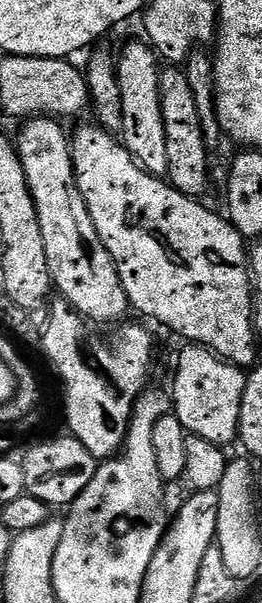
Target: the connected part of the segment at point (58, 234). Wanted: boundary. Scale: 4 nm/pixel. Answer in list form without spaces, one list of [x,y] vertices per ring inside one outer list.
[[[31,119],[26,122],[23,134],[17,137],[19,159],[24,167],[28,187],[32,199],[35,200],[37,215],[40,217],[42,238],[45,241],[45,256],[48,260],[48,271],[54,281],[58,296],[66,301],[75,312],[80,313],[88,322],[99,325],[111,325],[122,322],[129,313],[129,302],[125,295],[125,287],[121,287],[121,279],[101,235],[97,235],[97,227],[93,227],[93,219],[89,215],[89,207],[75,185],[75,165],[71,161],[71,141],[63,134],[63,129],[55,119]]]

